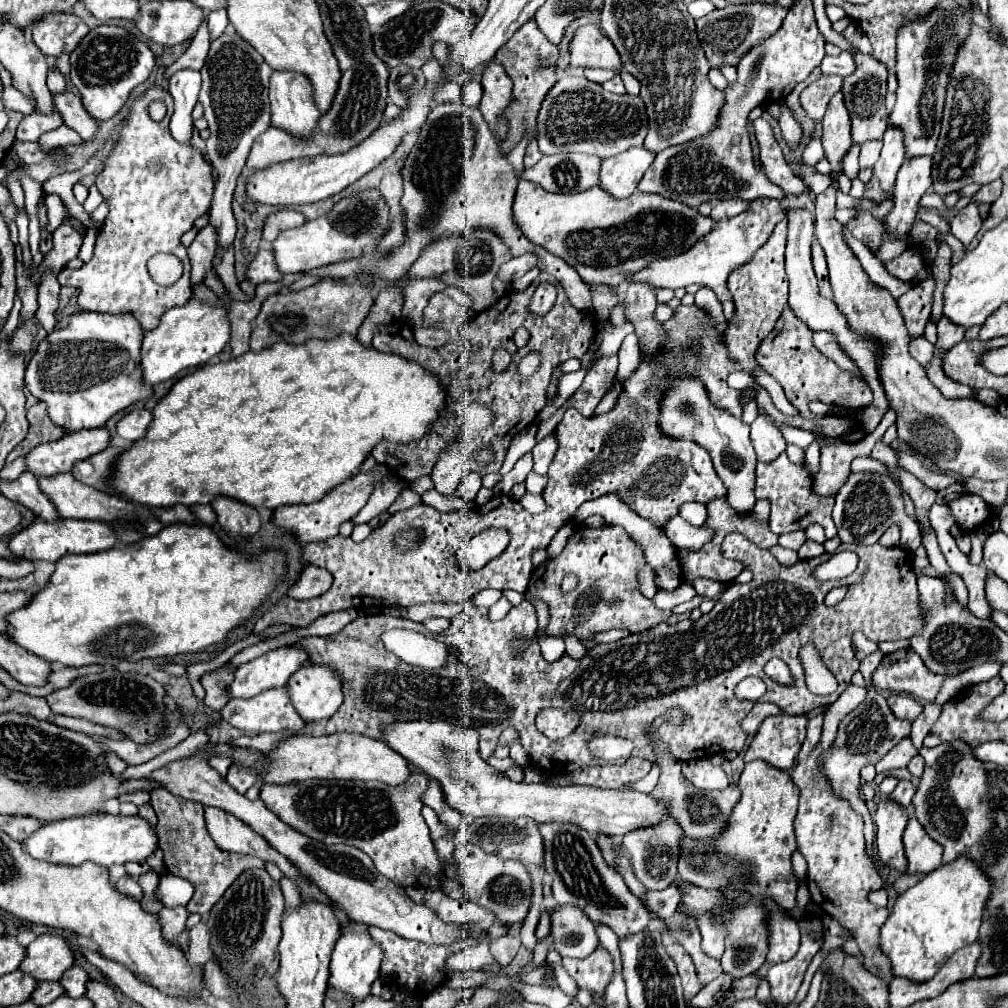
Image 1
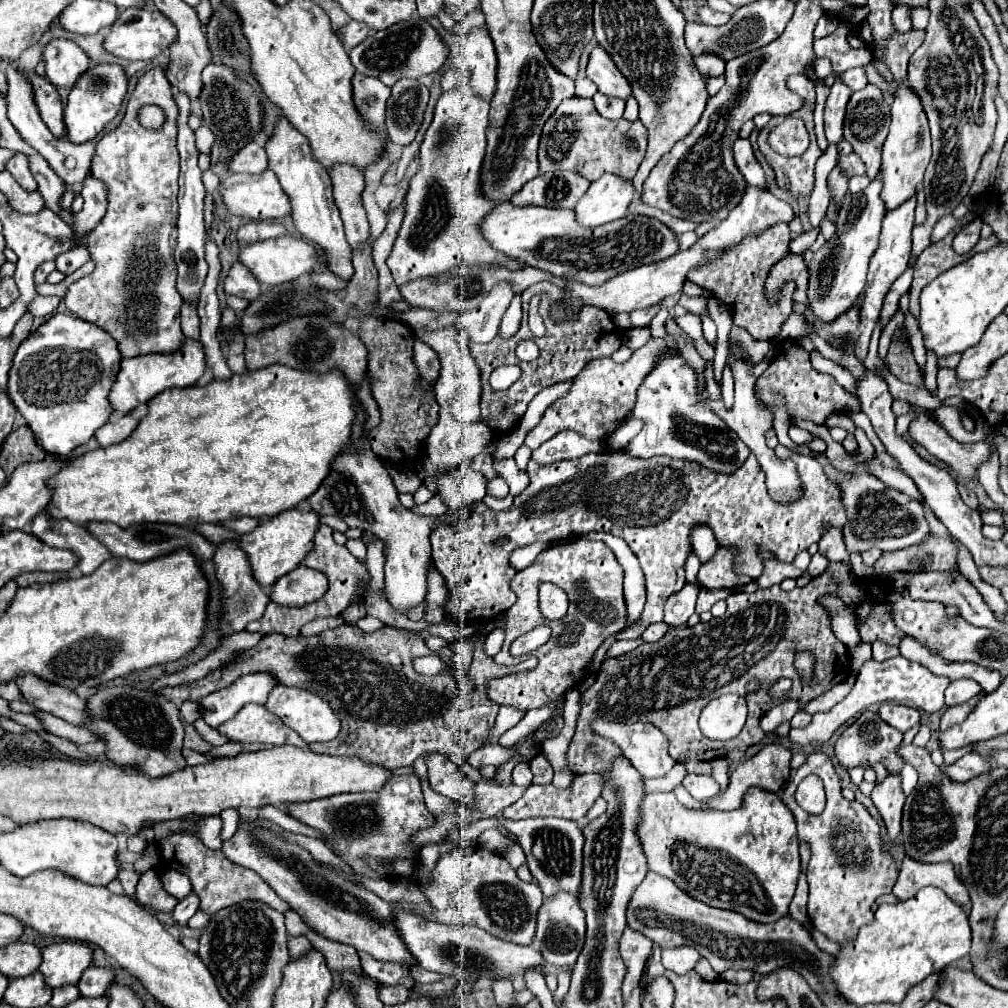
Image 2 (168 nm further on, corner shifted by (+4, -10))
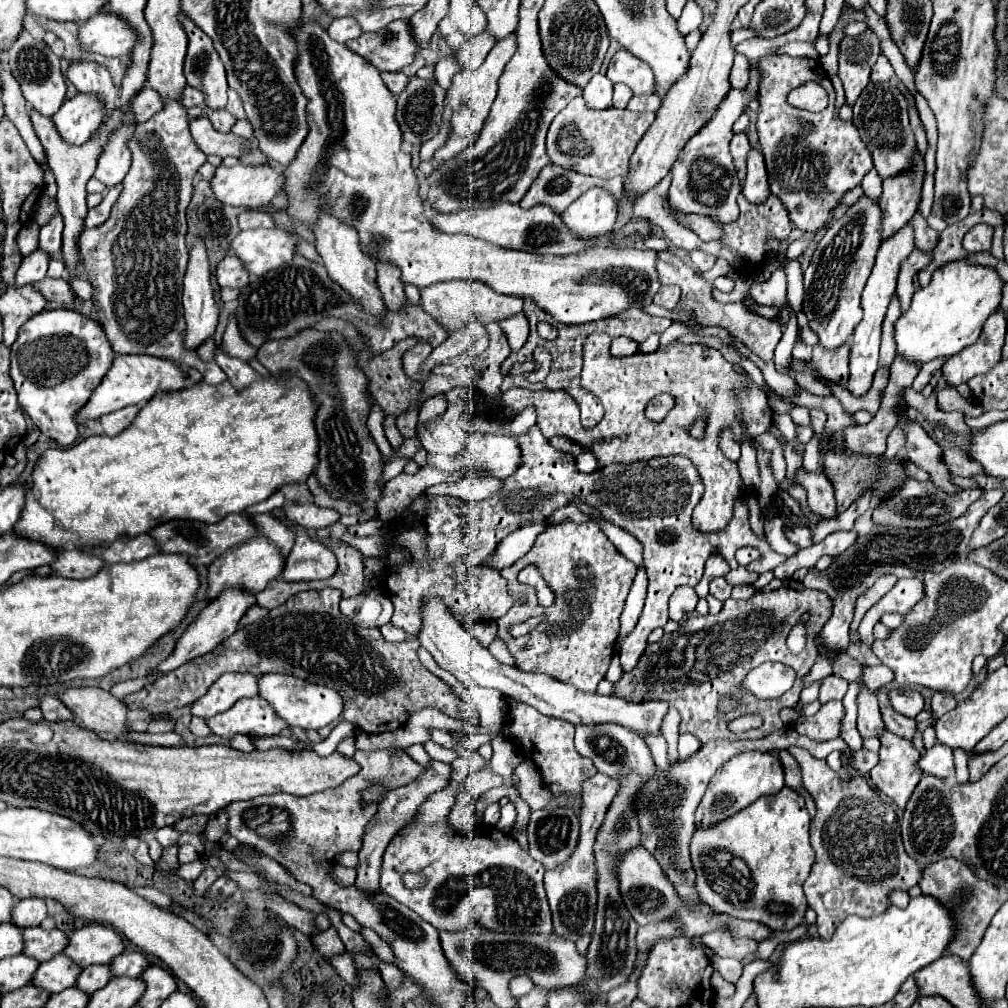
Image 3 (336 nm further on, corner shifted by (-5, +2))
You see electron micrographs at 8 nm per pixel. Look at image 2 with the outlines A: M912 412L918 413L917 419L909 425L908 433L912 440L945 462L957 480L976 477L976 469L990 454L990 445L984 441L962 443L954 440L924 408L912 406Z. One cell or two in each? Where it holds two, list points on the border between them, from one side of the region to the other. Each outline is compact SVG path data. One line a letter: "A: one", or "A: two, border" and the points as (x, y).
A: one

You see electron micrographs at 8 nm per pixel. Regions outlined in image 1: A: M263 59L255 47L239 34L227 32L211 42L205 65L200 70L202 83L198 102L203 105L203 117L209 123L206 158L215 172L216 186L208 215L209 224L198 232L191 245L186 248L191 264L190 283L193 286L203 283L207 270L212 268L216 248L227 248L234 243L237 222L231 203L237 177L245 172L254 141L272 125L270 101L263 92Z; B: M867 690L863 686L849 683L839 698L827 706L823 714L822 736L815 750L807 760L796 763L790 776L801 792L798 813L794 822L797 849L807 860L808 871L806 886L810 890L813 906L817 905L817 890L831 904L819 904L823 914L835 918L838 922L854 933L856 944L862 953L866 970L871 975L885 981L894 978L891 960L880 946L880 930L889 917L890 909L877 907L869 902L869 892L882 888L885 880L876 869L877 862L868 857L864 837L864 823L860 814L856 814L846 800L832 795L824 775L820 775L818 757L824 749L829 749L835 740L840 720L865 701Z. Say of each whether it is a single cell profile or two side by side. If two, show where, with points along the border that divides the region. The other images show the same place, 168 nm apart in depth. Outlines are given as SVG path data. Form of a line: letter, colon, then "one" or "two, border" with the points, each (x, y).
A: two, border (209, 223), (215, 228), (217, 234), (216, 242), (219, 245)
B: one

